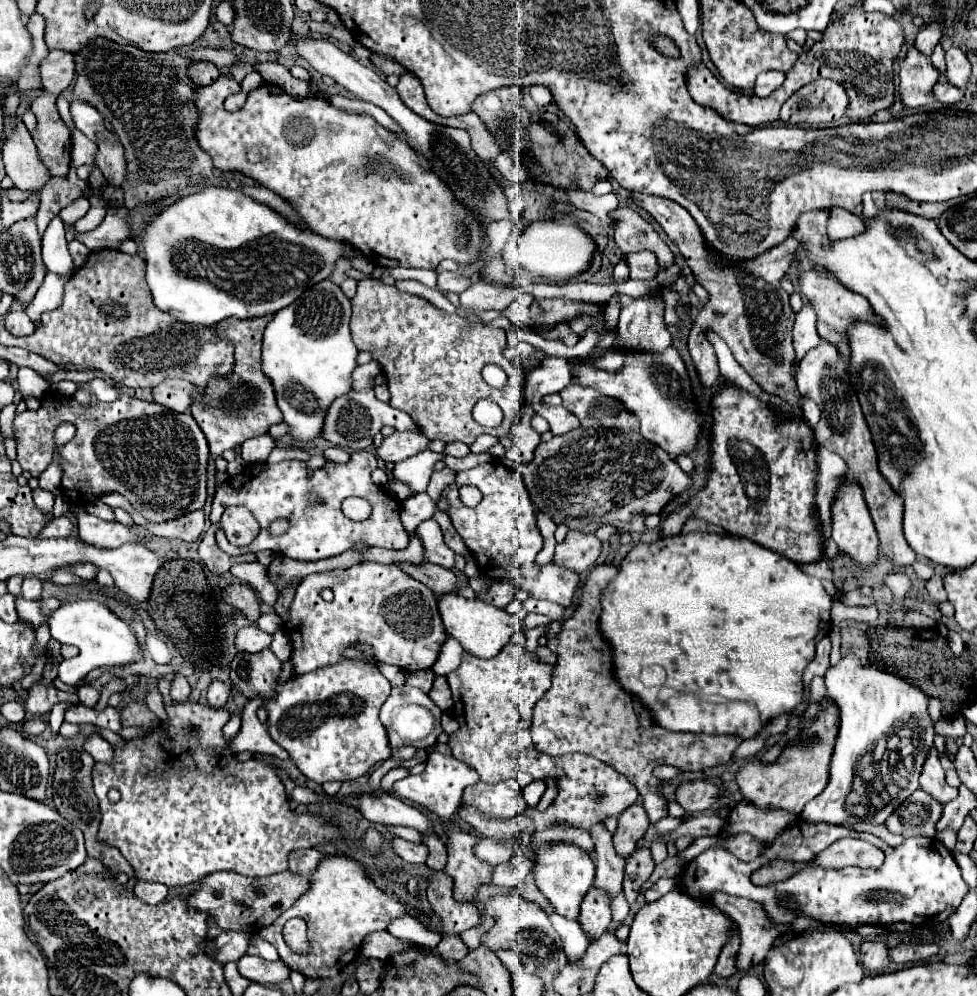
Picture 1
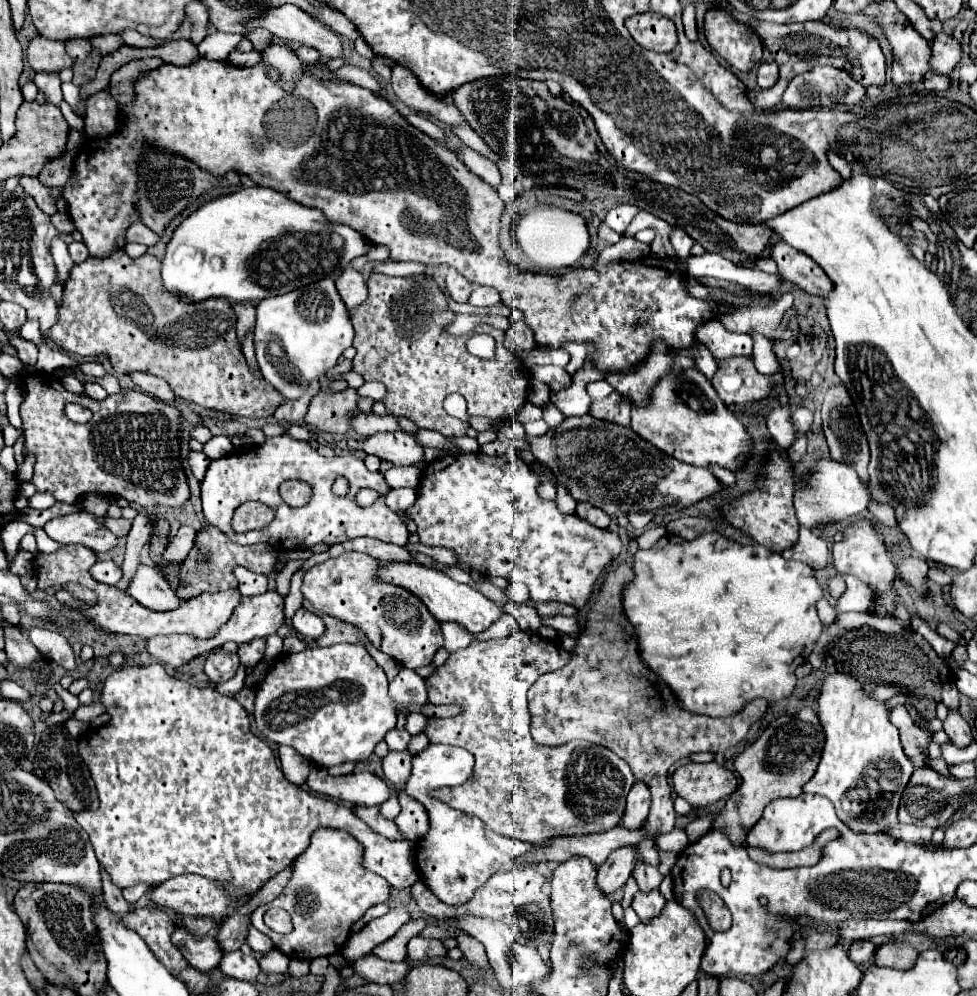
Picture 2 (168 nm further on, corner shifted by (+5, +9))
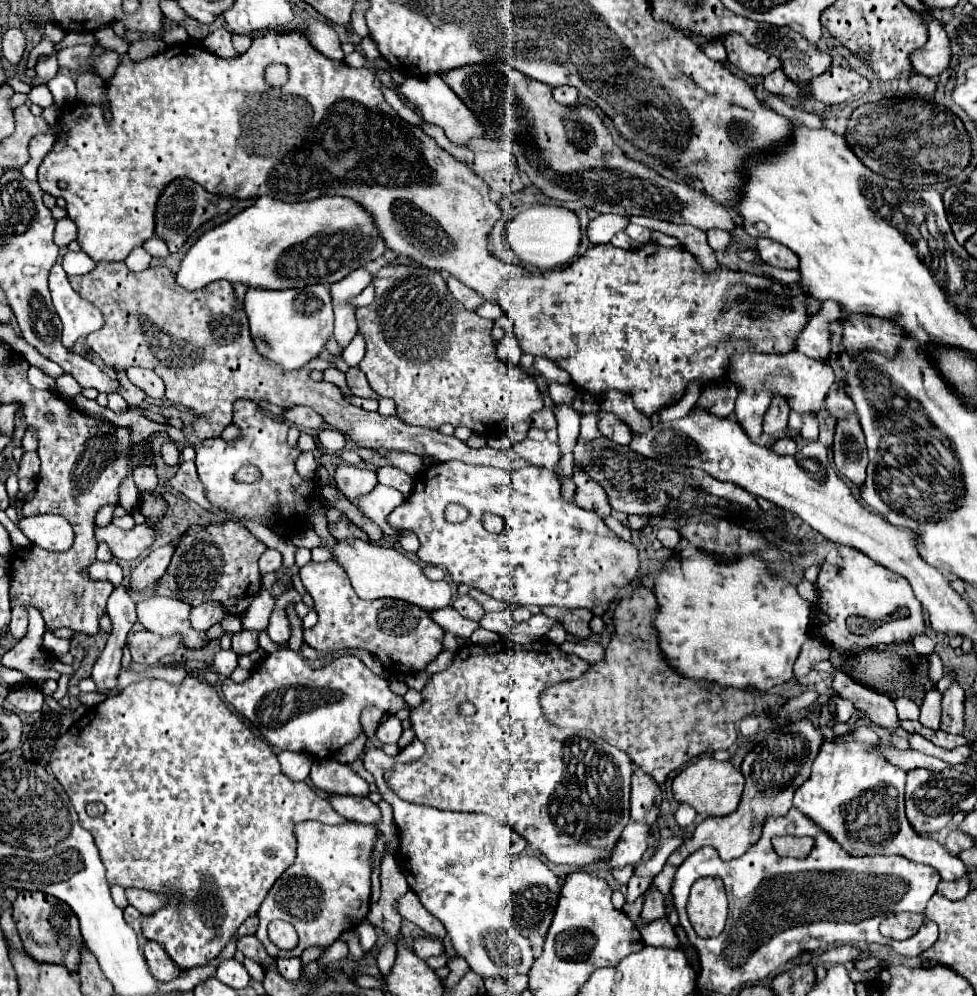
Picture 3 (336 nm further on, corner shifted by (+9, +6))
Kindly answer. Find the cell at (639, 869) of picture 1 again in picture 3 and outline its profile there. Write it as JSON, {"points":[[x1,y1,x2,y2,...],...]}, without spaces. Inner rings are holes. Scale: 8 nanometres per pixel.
{"points":[[648,887,646,893,644,893,644,907,642,907,642,915,638,919,636,925,644,925,644,923,650,923,658,917,664,917,664,897,662,893,658,893,658,889,654,887]]}

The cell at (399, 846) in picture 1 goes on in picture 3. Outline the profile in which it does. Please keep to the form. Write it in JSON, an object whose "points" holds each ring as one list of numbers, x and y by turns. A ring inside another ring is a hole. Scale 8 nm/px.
{"points":[[332,795,330,805,350,821,366,823,366,825,380,825,382,815,376,803,368,797,350,797,350,795]]}

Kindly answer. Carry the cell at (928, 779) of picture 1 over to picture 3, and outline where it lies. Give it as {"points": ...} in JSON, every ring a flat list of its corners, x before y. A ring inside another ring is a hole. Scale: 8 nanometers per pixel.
{"points":[[828,663,828,671,834,677,832,679,834,691,838,695,842,695,844,699,850,699,854,703,854,707,860,709,866,717,870,717,874,723,878,723,880,727,886,727,886,729,898,729,900,727,896,707,888,695,876,693,876,691,856,683,844,671,834,669,832,663]]}

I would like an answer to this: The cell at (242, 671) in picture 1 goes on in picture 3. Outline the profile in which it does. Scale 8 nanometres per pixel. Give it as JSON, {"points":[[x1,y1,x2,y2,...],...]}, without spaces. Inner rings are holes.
{"points":[[240,631,232,635,232,651,236,655,250,655,258,649,258,631]]}

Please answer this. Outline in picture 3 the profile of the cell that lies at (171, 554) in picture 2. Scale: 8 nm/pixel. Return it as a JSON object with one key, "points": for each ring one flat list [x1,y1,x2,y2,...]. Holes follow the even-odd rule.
{"points":[[176,541,166,543,164,547,158,547,156,551,152,551,134,571,132,571,132,579,130,579,130,589,146,589,150,583,158,581,162,577,162,573,168,569,170,559,174,555,174,547]]}

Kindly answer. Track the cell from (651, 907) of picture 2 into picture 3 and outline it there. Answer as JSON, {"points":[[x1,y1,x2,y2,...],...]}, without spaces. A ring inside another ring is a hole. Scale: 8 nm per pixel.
{"points":[[660,917,660,921,652,921,650,925,642,925,638,929,646,945,656,945,656,947,678,947,680,945,668,917]]}

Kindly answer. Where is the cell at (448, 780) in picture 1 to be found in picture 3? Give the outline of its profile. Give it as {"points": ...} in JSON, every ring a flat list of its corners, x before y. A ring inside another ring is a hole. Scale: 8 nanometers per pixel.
{"points":[[414,739,396,757,386,755,382,749,368,749,364,753,364,767,374,775,384,801,392,805,394,821,400,829,396,861,406,875,410,889,420,897,422,905,442,921,452,947,468,961,470,969,474,969,484,979,506,979,506,969,528,973,530,965,534,963,530,941,512,927,512,921,498,919,496,911,484,911,480,899,480,887,500,875,502,859,496,857,494,845,490,841,494,821,478,813,438,811,432,807,402,801,384,781,384,773,390,767,398,763,414,763,422,759,422,755,424,743,418,739]]}

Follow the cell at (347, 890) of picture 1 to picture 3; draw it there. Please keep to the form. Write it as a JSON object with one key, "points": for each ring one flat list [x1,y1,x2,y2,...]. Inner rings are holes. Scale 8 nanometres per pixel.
{"points":[[304,821,296,825,296,839,298,839,298,855,292,867,288,867,280,879,274,883,274,887,270,889,270,893,266,895,266,899,262,901,260,909,258,909,258,931,256,937,262,941,264,949,268,951,268,955,272,957,300,957,302,951,310,949,310,947,328,947,332,945,344,931,354,929,356,925,360,925,368,911,370,911,370,849,374,843,374,831,376,825,362,825,362,823,352,823,346,821,346,825,324,825,320,821],[274,919,284,919,288,923,294,925,296,933,298,933,298,945,290,951,284,951,280,947,276,947,268,935,266,935,266,927,270,921]]}

